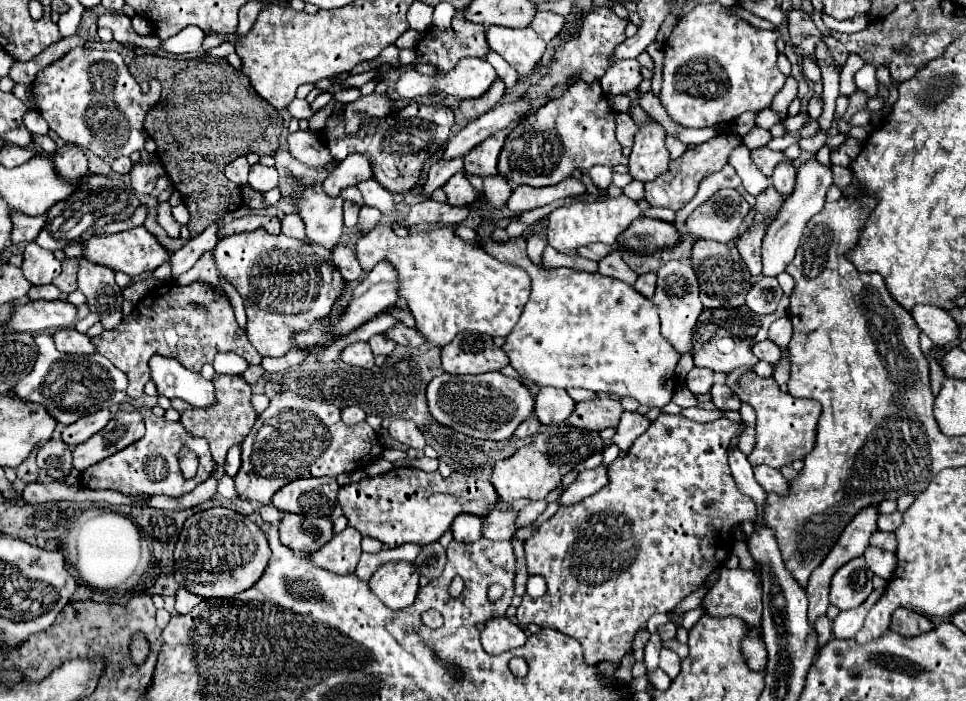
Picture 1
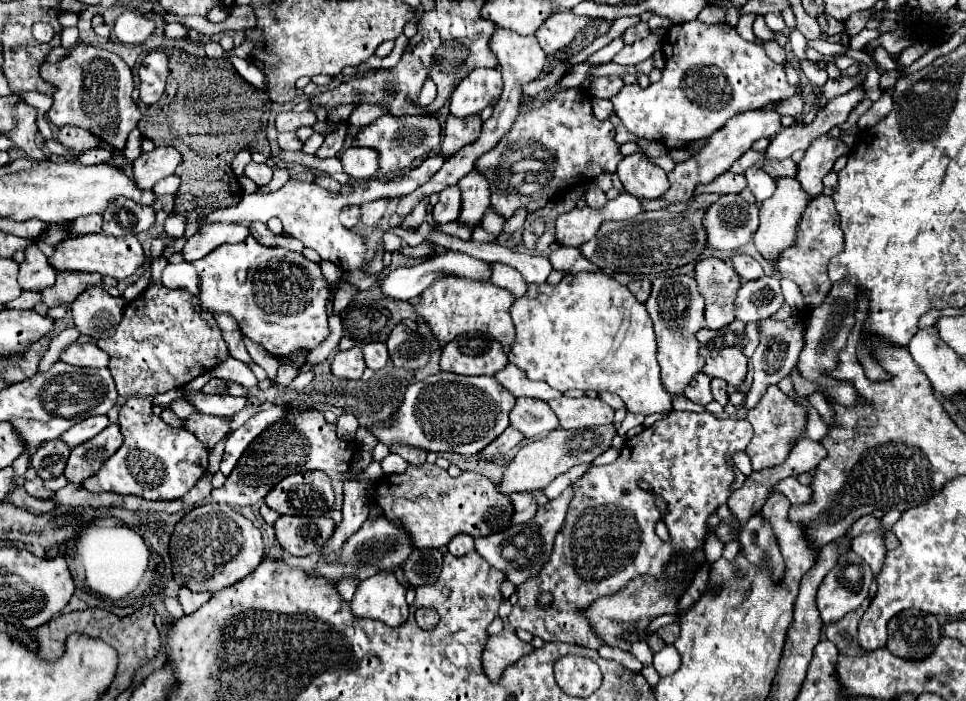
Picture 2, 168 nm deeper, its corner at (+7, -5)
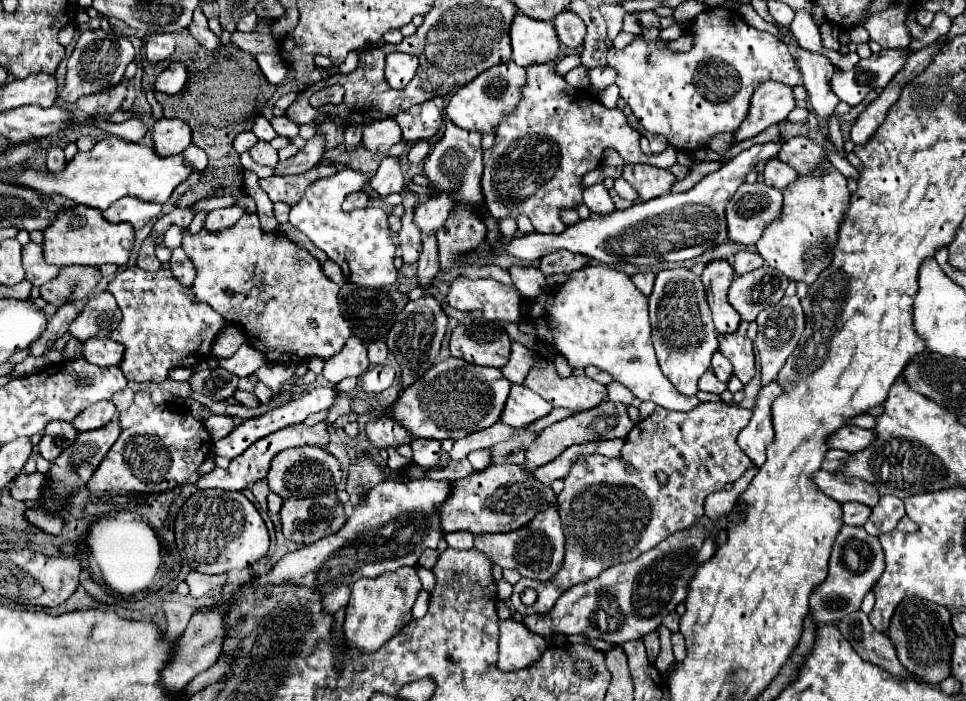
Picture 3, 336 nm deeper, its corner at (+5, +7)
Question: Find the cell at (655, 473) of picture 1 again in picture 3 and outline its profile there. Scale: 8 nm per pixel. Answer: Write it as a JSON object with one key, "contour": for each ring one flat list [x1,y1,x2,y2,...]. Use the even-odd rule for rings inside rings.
{"contour":[[723,401,699,403,687,413,657,407,651,417,635,423,619,459,603,455,577,459,563,479,565,489,557,497,567,539,563,567,549,581,521,579,513,587,513,607,521,615,547,615,561,593,573,585,591,581,613,565,637,559,671,533,699,521,705,497,721,491,727,483,735,483,751,467,749,457,737,445,737,435,751,421,751,415,751,409],[623,461,635,465,637,473,627,473],[657,471,669,477,667,485,657,483],[527,587,539,593,531,607,525,607,519,599]]}

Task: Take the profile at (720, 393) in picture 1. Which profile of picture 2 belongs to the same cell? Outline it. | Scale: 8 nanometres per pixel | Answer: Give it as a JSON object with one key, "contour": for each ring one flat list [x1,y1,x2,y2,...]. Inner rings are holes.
{"contour":[[711,379,711,391,713,391,713,397,717,403,721,405,727,405,729,399,727,399,727,383,723,379]]}

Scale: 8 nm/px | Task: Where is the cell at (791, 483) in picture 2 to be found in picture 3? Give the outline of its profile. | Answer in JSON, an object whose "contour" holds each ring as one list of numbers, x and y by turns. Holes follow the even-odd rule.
{"contour":[[823,469,813,473,813,483,827,497,831,497,831,499,835,499,839,503,859,501,859,503,865,503,867,507,875,507,877,501,879,501,879,493,877,493,877,489,873,485,869,485,865,481,833,475,833,473,827,473]]}

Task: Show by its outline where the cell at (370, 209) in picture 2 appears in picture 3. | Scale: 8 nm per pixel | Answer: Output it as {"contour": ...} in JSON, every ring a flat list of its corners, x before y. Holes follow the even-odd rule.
{"contour":[[385,157,381,161,377,173,371,179,371,187,381,199,391,193,401,193,401,189,405,187,405,181,403,181,403,173,395,157]]}

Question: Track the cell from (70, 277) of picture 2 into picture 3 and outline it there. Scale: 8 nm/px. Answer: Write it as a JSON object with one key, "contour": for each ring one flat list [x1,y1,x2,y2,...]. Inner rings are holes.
{"contour":[[67,265,59,269,59,275,53,281,41,285,41,297,51,305,61,307,69,301,85,299,99,281,101,281,99,267]]}

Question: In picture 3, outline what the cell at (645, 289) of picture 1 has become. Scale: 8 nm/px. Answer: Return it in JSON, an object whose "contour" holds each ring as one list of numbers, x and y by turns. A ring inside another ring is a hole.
{"contour":[[649,271,649,273,635,273,631,279,633,279,635,287,643,295,651,295,651,289,653,289,653,283,655,283,655,273,653,271]]}

